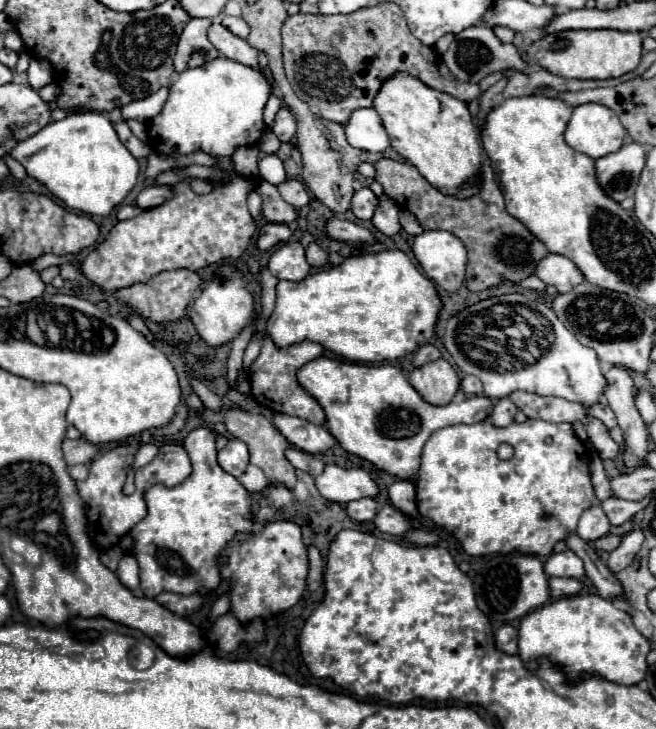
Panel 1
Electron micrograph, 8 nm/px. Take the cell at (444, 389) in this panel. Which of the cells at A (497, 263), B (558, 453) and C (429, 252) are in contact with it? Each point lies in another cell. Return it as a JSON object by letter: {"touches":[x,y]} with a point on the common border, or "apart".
{"A":"apart","B":"apart","C":"apart"}

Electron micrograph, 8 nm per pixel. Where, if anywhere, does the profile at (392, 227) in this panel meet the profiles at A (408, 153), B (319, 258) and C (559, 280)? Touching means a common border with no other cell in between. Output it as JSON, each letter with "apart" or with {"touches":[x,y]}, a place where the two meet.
{"A":"apart","B":"apart","C":"apart"}

